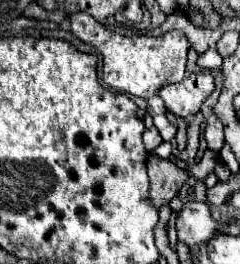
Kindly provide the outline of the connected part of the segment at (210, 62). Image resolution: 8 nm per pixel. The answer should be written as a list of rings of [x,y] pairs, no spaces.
[[[209,48],[205,54],[201,54],[197,58],[197,66],[203,70],[213,70],[213,68],[221,68],[221,56],[217,54],[215,48]]]

